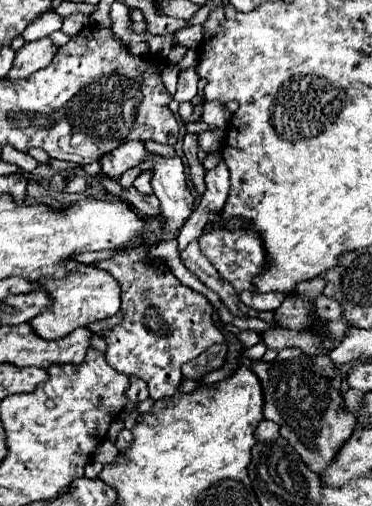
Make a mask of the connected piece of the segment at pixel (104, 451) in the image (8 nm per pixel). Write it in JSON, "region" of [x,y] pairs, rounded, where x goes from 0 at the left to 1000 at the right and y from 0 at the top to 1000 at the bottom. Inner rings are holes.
{"region":[[[285,868],[285,872],[258,887],[258,895],[253,895],[253,907],[269,911],[269,915],[280,915],[280,919],[301,915],[312,903],[317,903],[317,887],[312,887],[312,879],[296,875],[290,868]]]}

